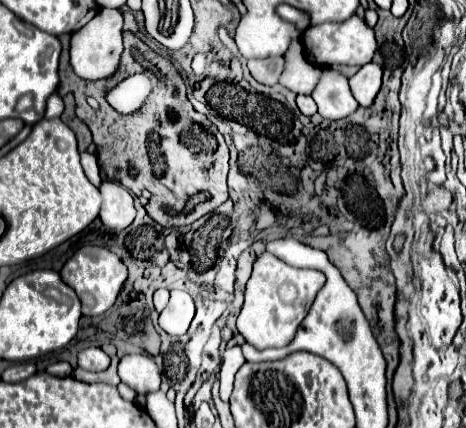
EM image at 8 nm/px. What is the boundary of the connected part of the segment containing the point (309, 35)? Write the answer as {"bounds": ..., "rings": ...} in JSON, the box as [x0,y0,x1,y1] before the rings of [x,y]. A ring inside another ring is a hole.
{"bounds":[303,16,375,66],"rings":[[[353,16],[353,20],[347,20],[347,24],[319,24],[315,28],[307,28],[303,34],[303,48],[305,56],[311,64],[315,66],[339,66],[339,64],[349,64],[349,66],[363,66],[371,62],[375,54],[375,34],[373,28],[365,24],[359,16]]]}

